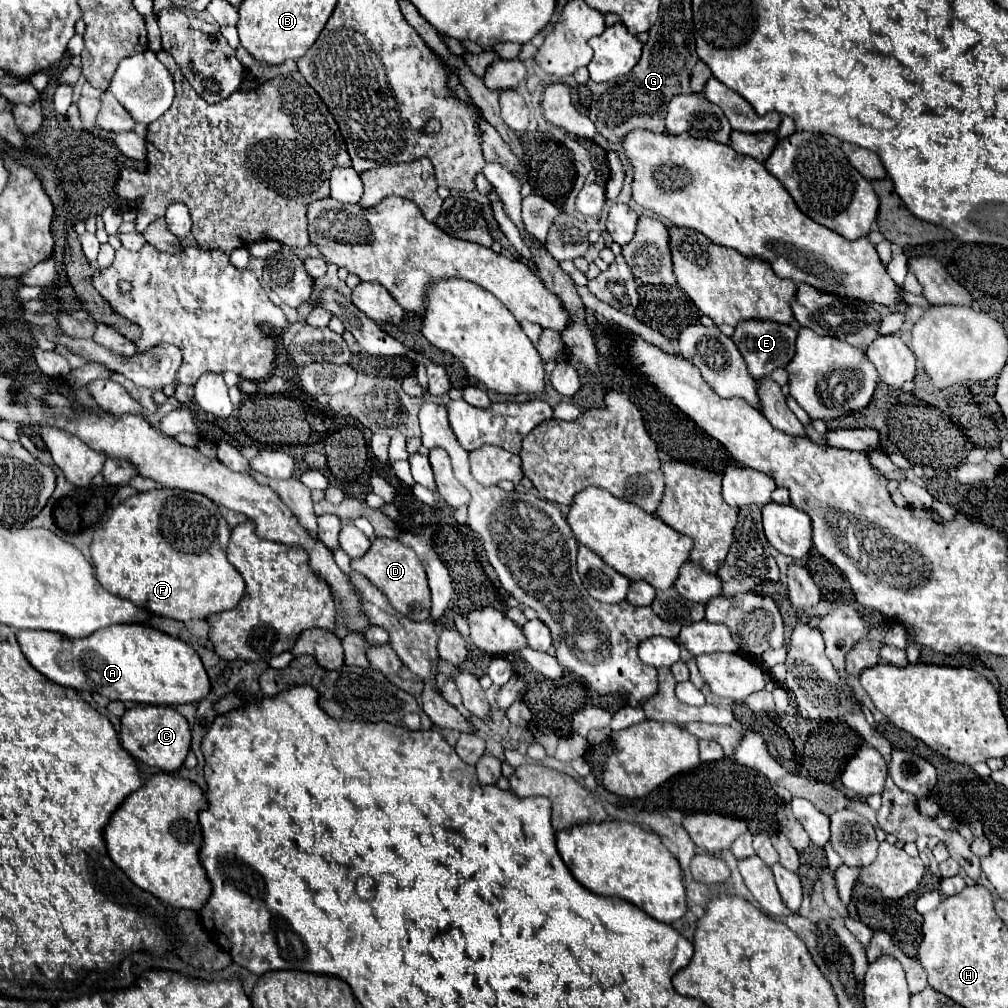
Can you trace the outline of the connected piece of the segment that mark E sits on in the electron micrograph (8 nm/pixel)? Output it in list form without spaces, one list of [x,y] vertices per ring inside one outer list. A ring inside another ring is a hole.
[[[744,320],[734,328],[732,340],[738,346],[740,354],[744,356],[748,364],[748,372],[754,378],[764,378],[764,376],[770,376],[774,368],[784,368],[792,360],[796,334],[798,332],[792,324],[778,324],[770,320]]]

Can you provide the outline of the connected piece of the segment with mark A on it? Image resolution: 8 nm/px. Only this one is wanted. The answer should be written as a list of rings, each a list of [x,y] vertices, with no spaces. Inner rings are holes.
[[[140,624],[108,626],[88,638],[78,638],[78,640],[64,638],[62,634],[48,632],[48,630],[16,630],[16,638],[28,662],[48,680],[60,686],[72,686],[76,690],[86,690],[92,694],[98,692],[110,700],[176,706],[176,704],[200,702],[210,692],[210,678],[198,654],[186,642],[172,638],[150,626],[140,626]]]

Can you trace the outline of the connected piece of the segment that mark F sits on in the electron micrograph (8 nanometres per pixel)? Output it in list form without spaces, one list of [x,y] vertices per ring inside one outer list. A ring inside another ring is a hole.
[[[156,488],[134,494],[118,504],[96,528],[90,554],[96,578],[104,590],[118,598],[130,600],[156,616],[188,622],[194,618],[208,618],[214,612],[230,610],[244,594],[244,580],[240,572],[226,560],[228,540],[230,526],[212,500],[186,490]]]

